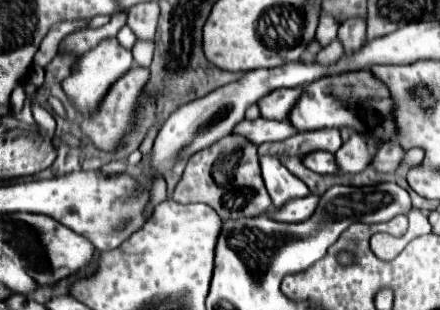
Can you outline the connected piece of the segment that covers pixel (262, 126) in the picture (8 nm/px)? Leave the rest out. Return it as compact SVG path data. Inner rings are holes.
M259 117L255 121L247 121L247 119L239 121L239 125L235 125L231 133L241 135L255 145L261 145L267 141L285 141L287 137L295 135L295 129L289 121L271 121Z

